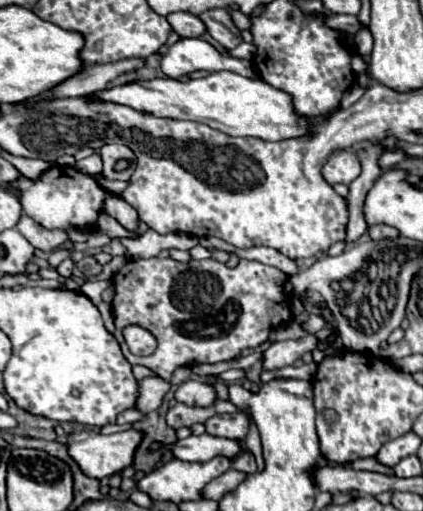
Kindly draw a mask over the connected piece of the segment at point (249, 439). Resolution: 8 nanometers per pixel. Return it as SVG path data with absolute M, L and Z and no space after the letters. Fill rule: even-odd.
M246 413L246 415L249 418L251 425L248 435L245 439L245 445L253 453L256 459L256 463L258 463L258 467L262 469L262 467L264 467L264 460L262 455L262 445L260 435L252 417L248 415L248 413Z

